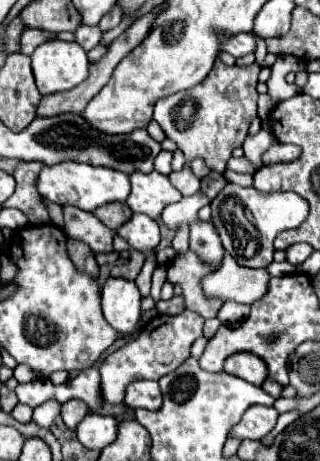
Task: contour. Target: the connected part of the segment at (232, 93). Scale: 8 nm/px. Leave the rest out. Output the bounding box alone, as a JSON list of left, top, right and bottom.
[154,58,260,196]

